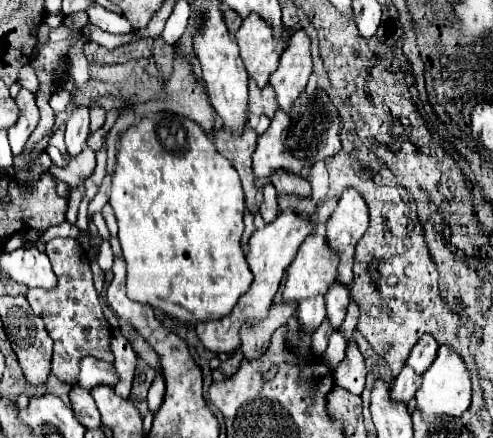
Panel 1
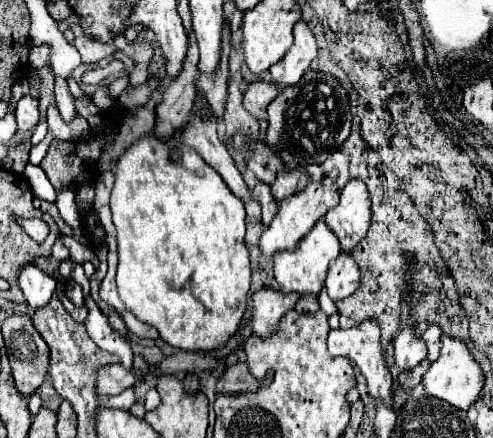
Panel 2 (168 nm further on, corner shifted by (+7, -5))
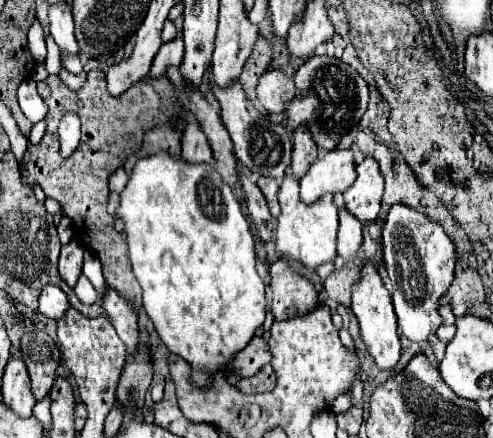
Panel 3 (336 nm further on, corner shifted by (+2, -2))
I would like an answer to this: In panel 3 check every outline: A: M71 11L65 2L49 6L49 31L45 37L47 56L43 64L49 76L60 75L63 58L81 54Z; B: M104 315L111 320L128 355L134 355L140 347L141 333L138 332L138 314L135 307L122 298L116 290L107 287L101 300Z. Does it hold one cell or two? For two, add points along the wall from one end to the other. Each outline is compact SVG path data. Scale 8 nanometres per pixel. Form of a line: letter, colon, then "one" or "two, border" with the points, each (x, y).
A: two, border (48, 33), (56, 44), (62, 58)
B: one

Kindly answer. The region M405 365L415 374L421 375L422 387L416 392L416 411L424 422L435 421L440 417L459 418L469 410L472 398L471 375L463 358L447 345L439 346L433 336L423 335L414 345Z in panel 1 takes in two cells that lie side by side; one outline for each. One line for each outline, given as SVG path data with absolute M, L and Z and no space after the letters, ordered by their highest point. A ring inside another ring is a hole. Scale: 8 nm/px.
M423 335L412 348L405 365L410 366L415 374L424 374L436 359L438 348L433 336Z
M447 345L439 346L436 359L428 370L421 374L422 387L416 392L416 411L420 412L424 422L435 421L440 417L459 418L469 410L472 398L470 373L463 358Z

